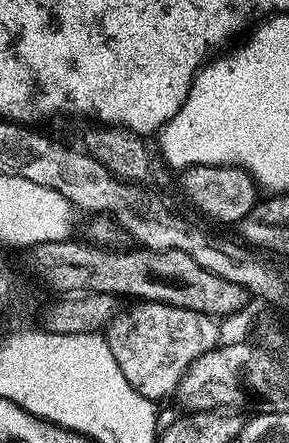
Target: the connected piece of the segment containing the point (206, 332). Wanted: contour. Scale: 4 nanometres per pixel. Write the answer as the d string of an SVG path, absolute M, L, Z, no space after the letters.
M138 300L127 310L119 309L110 319L104 330L105 340L112 350L118 365L128 383L134 386L136 392L151 400L159 400L177 389L178 380L187 366L199 358L204 352L215 349L219 345L218 326L213 317L201 314L188 308L169 306L164 302Z

